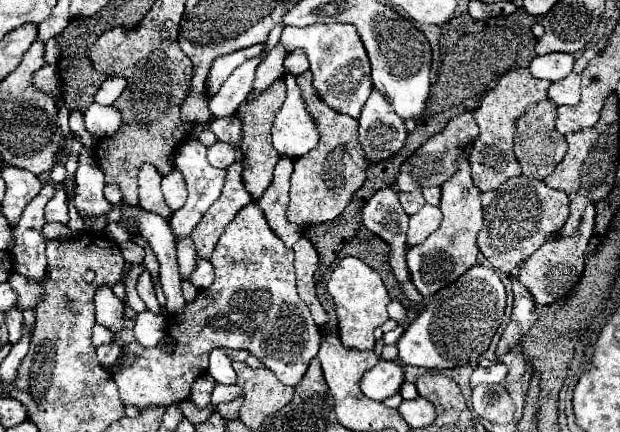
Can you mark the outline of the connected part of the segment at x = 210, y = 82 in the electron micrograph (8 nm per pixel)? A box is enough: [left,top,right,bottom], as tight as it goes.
[207,44,263,96]

